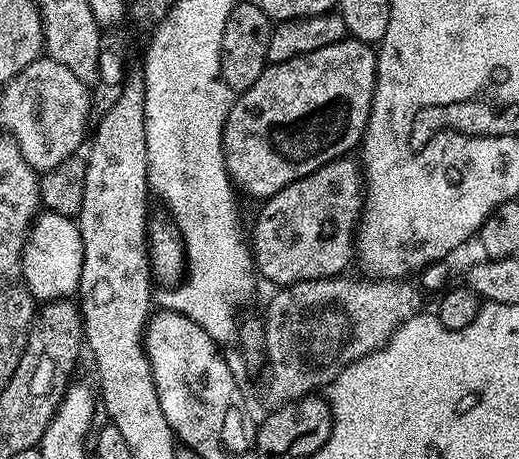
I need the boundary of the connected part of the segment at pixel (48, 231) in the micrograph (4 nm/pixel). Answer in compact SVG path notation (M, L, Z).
M41 211L32 221L24 241L24 254L20 265L24 271L24 283L37 301L67 300L77 295L82 274L82 238L80 225L73 217Z

